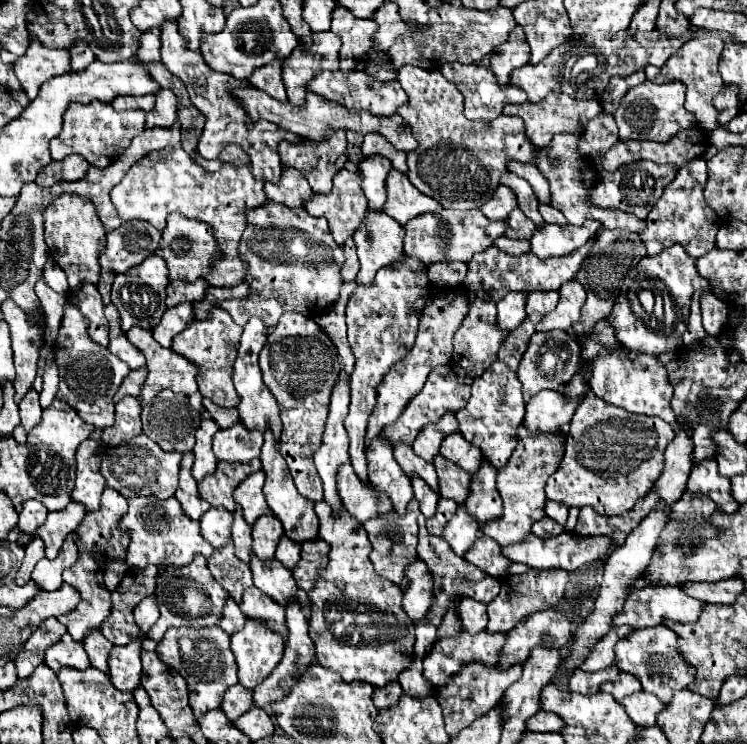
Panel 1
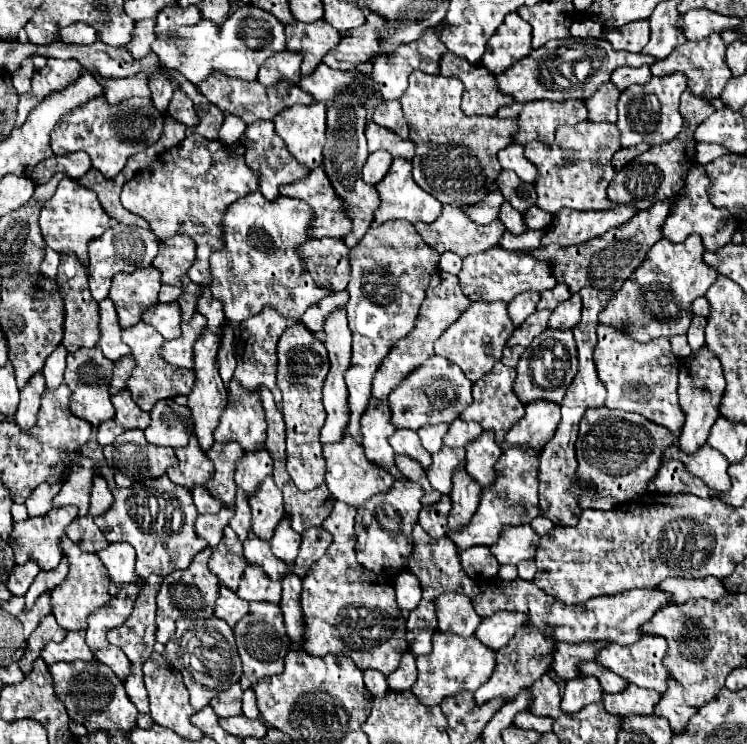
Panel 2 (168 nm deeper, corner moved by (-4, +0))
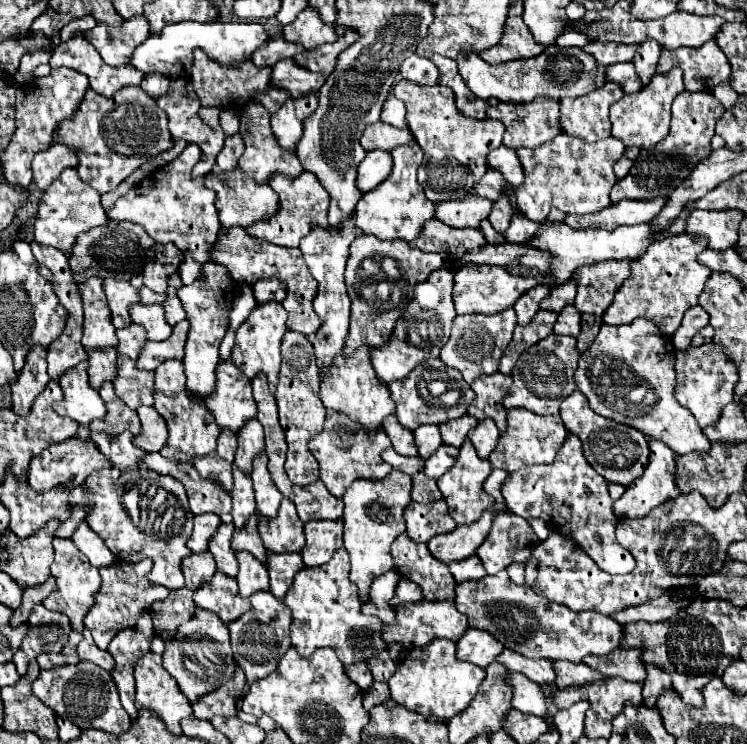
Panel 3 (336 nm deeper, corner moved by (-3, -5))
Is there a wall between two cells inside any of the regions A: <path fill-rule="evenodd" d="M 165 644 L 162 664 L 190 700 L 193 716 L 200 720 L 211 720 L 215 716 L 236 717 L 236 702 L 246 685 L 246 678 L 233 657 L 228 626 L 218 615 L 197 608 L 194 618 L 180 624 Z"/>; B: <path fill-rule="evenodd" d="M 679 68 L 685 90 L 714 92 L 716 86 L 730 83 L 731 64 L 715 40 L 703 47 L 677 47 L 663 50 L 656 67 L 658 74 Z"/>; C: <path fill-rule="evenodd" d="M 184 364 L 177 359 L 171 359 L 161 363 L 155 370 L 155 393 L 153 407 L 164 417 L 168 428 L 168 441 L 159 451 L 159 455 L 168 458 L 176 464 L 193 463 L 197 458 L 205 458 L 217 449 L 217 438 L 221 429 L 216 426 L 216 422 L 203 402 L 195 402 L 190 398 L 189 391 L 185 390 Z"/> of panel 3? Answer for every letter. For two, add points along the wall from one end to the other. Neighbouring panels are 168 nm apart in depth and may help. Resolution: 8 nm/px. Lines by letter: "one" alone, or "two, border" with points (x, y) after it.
A: two, border (236, 667), (231, 679), (192, 704)
B: one
C: one

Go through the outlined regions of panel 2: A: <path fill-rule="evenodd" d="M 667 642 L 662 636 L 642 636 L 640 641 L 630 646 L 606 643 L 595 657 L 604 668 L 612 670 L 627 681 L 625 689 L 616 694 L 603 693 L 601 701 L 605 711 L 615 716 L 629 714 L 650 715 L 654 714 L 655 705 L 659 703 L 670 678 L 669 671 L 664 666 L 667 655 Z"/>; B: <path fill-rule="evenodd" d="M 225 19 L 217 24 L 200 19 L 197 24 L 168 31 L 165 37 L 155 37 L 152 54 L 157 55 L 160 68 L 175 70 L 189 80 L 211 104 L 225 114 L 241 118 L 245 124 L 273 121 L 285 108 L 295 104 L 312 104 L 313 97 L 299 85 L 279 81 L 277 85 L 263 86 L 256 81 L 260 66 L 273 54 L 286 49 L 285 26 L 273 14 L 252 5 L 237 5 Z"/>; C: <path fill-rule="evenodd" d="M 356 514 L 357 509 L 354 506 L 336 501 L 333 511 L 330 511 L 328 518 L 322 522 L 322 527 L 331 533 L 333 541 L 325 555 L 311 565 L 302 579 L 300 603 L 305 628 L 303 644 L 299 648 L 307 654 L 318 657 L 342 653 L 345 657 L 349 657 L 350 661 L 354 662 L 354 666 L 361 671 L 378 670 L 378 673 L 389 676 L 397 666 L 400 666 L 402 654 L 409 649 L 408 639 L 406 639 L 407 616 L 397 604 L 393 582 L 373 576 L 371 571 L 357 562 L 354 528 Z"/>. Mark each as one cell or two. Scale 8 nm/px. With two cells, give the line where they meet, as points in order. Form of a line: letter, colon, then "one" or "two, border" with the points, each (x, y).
A: two, border (627, 683), (632, 682), (640, 687), (654, 689), (661, 695)
B: two, border (255, 80), (243, 80), (240, 77), (226, 76), (223, 73), (214, 72), (196, 84)
C: one

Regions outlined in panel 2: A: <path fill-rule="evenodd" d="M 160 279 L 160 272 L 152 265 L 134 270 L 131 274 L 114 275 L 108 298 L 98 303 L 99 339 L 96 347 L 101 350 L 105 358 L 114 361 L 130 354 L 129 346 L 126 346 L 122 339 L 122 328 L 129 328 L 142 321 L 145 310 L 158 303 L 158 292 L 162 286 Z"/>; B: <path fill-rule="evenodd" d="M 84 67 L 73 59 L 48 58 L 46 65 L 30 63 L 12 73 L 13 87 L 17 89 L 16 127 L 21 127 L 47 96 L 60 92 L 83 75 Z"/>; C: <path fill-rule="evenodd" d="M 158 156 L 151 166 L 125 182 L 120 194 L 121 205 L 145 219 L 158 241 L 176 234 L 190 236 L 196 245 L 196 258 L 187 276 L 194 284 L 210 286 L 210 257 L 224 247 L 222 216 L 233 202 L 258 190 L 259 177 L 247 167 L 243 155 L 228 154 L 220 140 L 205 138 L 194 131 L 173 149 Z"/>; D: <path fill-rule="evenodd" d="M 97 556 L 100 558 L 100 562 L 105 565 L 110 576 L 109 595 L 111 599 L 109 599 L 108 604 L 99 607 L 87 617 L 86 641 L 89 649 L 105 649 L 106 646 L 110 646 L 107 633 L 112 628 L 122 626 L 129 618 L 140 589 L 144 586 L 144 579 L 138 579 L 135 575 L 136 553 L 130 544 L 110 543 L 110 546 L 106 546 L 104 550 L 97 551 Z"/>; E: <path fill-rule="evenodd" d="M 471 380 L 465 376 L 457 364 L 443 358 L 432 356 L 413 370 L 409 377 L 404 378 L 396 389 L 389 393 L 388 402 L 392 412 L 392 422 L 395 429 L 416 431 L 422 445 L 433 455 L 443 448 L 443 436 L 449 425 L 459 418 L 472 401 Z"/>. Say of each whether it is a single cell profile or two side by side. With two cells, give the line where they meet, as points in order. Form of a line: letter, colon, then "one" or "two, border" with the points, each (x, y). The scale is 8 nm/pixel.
A: two, border (108, 297), (113, 302), (118, 324), (121, 328)
B: two, border (37, 66), (31, 76), (30, 87), (26, 92), (18, 95)
C: one
D: two, border (137, 578), (123, 584), (110, 581)
E: two, border (448, 425), (443, 422), (428, 423), (415, 430)

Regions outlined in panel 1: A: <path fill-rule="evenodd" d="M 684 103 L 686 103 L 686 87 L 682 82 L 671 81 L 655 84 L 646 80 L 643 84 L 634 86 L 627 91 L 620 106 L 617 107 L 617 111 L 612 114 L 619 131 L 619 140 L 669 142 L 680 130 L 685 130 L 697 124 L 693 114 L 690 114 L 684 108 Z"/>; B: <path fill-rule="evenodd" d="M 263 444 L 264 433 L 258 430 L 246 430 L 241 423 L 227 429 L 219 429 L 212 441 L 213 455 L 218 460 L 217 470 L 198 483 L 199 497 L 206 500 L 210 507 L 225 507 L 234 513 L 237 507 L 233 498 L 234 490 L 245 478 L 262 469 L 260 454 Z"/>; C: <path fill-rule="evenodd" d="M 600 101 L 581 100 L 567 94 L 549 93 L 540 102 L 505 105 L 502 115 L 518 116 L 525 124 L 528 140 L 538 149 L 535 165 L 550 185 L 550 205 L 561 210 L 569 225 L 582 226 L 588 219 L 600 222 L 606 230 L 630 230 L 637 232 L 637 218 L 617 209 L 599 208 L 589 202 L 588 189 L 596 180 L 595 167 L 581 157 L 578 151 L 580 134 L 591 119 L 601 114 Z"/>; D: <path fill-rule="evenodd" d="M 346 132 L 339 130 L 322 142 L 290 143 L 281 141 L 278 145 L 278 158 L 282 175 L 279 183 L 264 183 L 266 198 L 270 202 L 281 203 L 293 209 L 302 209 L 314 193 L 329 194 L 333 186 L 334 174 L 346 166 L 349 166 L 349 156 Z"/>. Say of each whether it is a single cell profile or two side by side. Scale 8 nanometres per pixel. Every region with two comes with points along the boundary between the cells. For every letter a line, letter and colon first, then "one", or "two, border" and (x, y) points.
A: one
B: two, border (259, 459), (254, 458), (248, 462), (236, 463), (218, 462)
C: two, border (579, 135), (565, 131), (557, 133), (547, 145), (538, 149)
D: two, border (283, 170), (285, 168), (296, 169), (310, 185), (313, 193)

